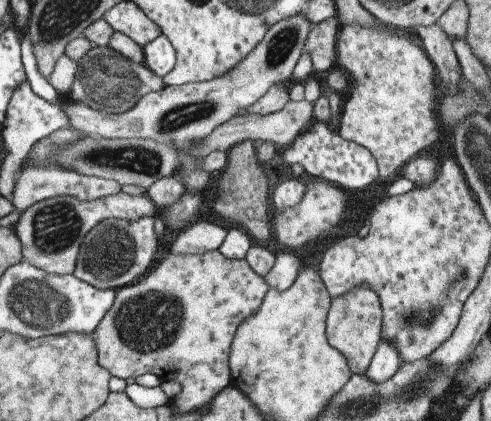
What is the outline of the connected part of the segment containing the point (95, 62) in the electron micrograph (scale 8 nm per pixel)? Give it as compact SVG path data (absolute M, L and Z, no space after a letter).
M92 47L78 62L78 72L71 86L69 100L82 101L106 113L123 113L132 108L146 93L160 90L165 84L144 64L126 58L110 47Z

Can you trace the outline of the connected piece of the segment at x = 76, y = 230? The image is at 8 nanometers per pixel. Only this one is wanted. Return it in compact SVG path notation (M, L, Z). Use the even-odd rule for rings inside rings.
M124 191L93 201L83 201L70 195L46 199L26 210L21 211L19 220L13 226L16 236L22 245L23 258L36 268L53 275L72 275L83 245L84 236L88 234L100 221L106 219L124 219L125 221L137 221L144 217L155 218L158 216L157 206L147 195L130 196Z

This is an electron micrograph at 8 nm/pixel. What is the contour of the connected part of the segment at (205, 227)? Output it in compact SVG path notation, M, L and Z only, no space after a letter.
M197 220L188 228L184 228L183 233L177 236L170 246L170 252L189 255L204 254L218 249L226 235L226 228L208 220Z

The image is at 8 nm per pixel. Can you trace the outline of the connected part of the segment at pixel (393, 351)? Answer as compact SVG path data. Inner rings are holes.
M382 338L369 364L369 369L364 375L368 375L373 381L381 383L389 379L402 363L403 360L395 342Z

